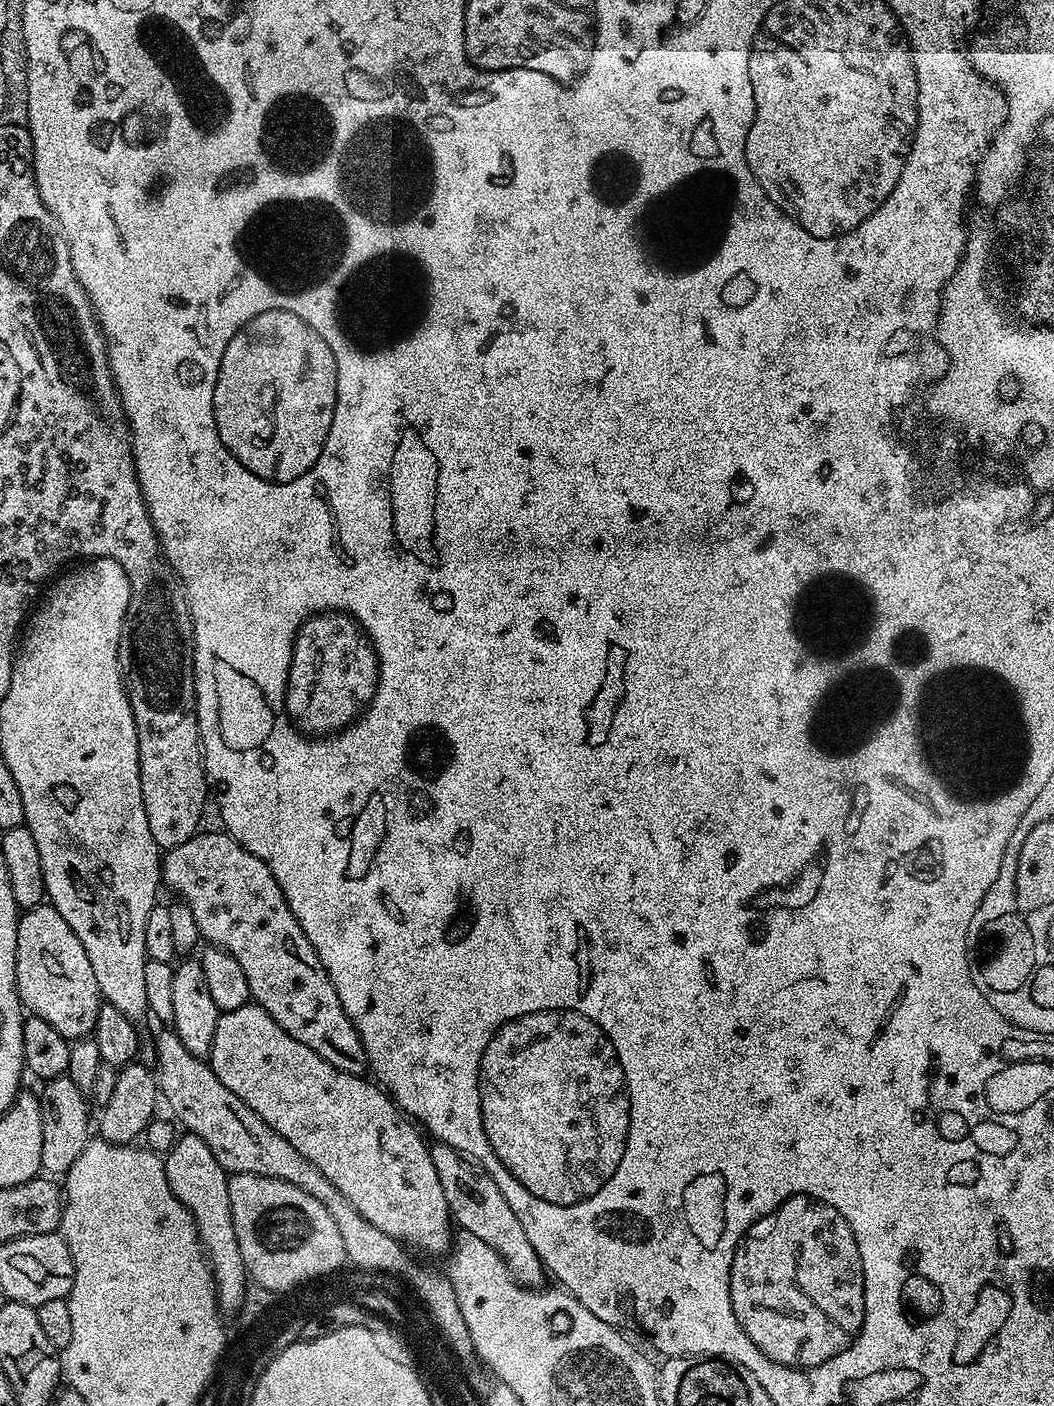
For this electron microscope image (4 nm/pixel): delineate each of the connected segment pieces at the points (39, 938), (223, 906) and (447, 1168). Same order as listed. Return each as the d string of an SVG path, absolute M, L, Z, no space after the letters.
M51 903L29 908L17 919L16 989L21 1005L31 1015L42 1018L58 1030L65 1040L75 1042L93 1031L102 997L94 966L78 942L78 934L66 926L66 918Z
M221 830L218 832L201 831L191 836L186 842L167 849L162 856L162 884L165 889L177 892L179 899L194 914L194 922L198 924L201 937L211 947L229 952L242 966L242 974L246 974L246 982L250 986L250 997L255 1003L262 1005L266 1014L290 1034L290 1038L298 1038L302 1046L310 1046L314 1054L326 1058L330 1066L355 1076L364 1076L368 1068L368 1055L362 1046L360 1036L350 1018L342 1010L342 1002L338 1002L338 990L334 990L334 982L330 982L330 974L326 974L326 966L318 958L314 946L310 946L310 938L298 926L298 918L290 910L274 874L260 858L254 858L237 840Z
M436 1142L431 1145L431 1149L434 1170L438 1170L438 1182L442 1182L442 1194L446 1194L448 1215L454 1221L455 1227L457 1224L460 1232L474 1234L474 1238L486 1242L490 1250L497 1252L504 1259L509 1276L516 1283L523 1288L539 1289L545 1283L544 1263L538 1258L534 1246L530 1246L530 1238L526 1238L526 1230L522 1230L518 1214L514 1214L514 1210L510 1210L510 1202L502 1198L502 1190L498 1190L487 1172L450 1146Z

